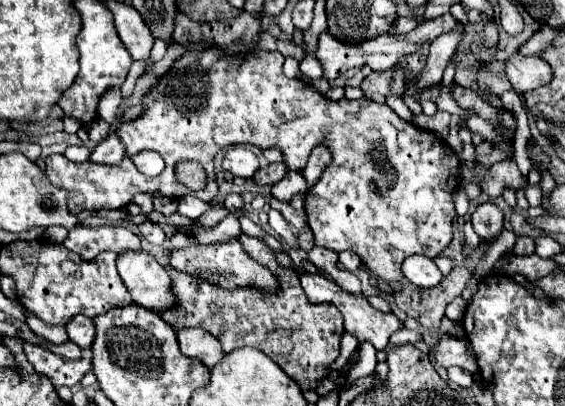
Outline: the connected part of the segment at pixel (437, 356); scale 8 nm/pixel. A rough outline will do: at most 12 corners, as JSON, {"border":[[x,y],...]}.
{"border":[[442,335],[430,349],[442,369],[458,365],[476,371],[476,355],[466,339]]}

